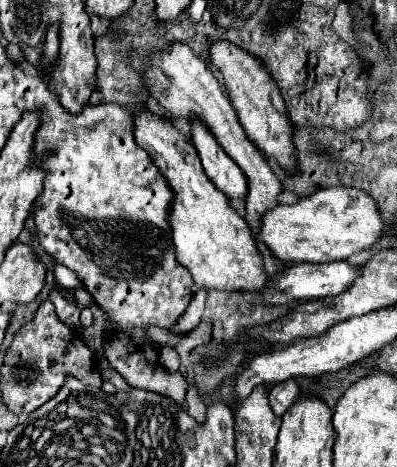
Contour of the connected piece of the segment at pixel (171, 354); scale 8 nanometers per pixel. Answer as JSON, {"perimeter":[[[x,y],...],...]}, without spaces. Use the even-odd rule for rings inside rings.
{"perimeter":[[[167,345],[160,349],[160,364],[169,372],[176,373],[179,371],[180,359],[177,352]]]}

